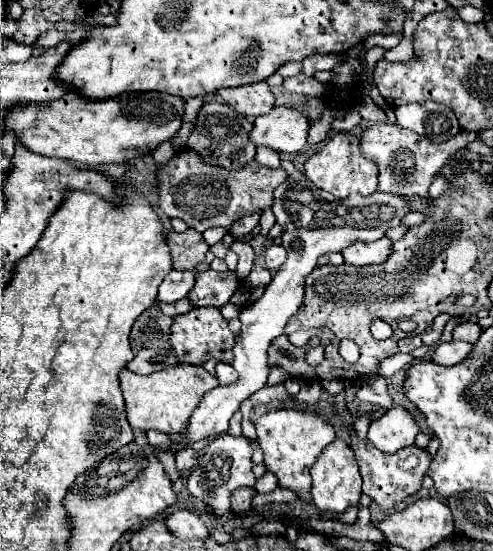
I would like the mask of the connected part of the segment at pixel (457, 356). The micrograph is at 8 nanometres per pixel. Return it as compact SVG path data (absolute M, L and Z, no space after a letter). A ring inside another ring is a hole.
M452 340L448 344L438 344L434 354L432 354L432 362L442 364L442 366L454 366L462 360L468 358L468 354L472 352L474 344L470 342L462 342L462 340Z

